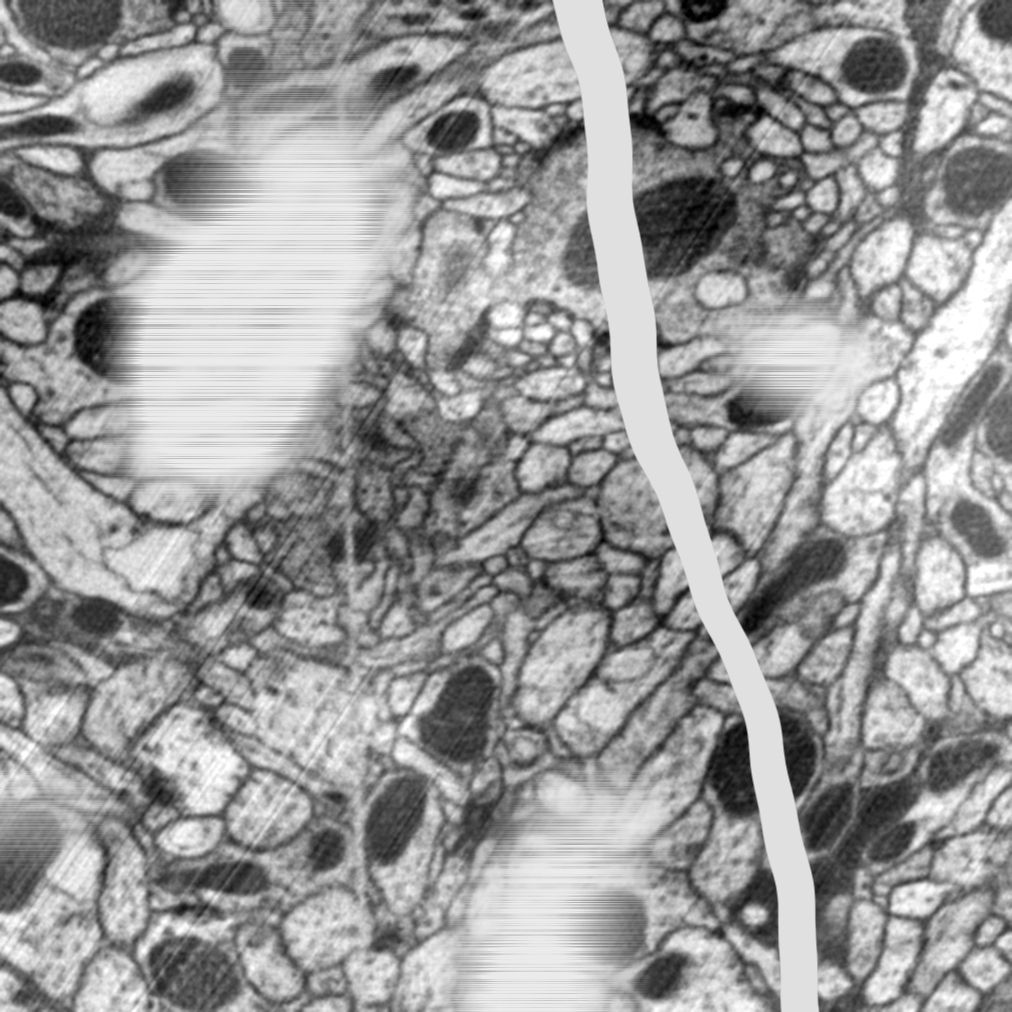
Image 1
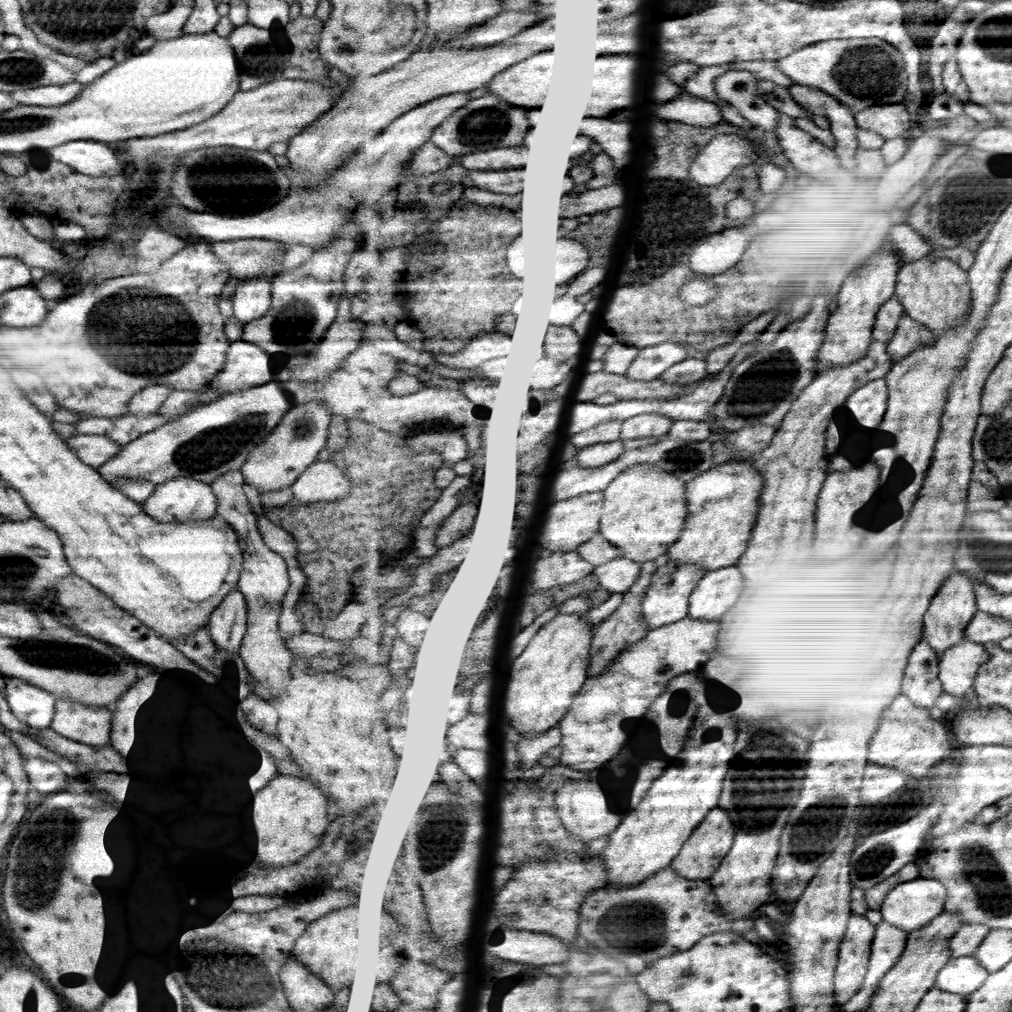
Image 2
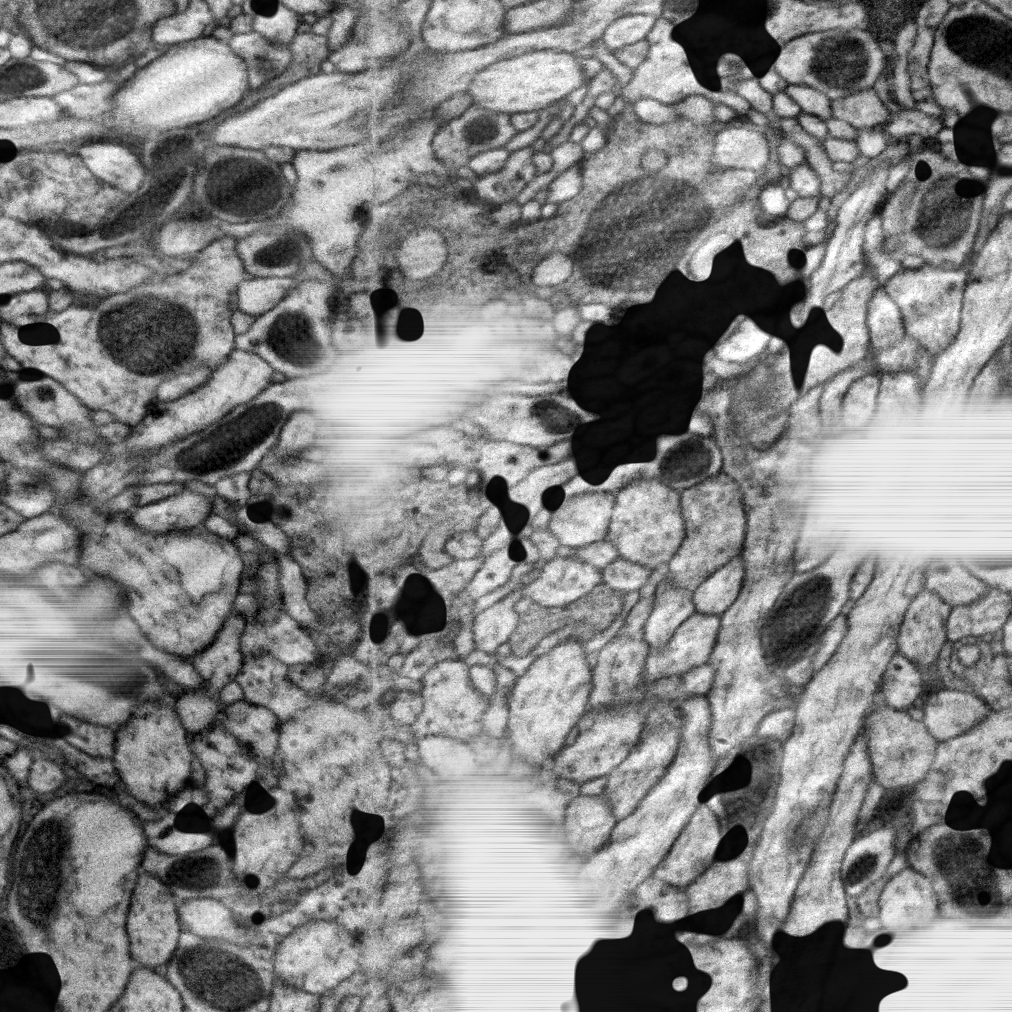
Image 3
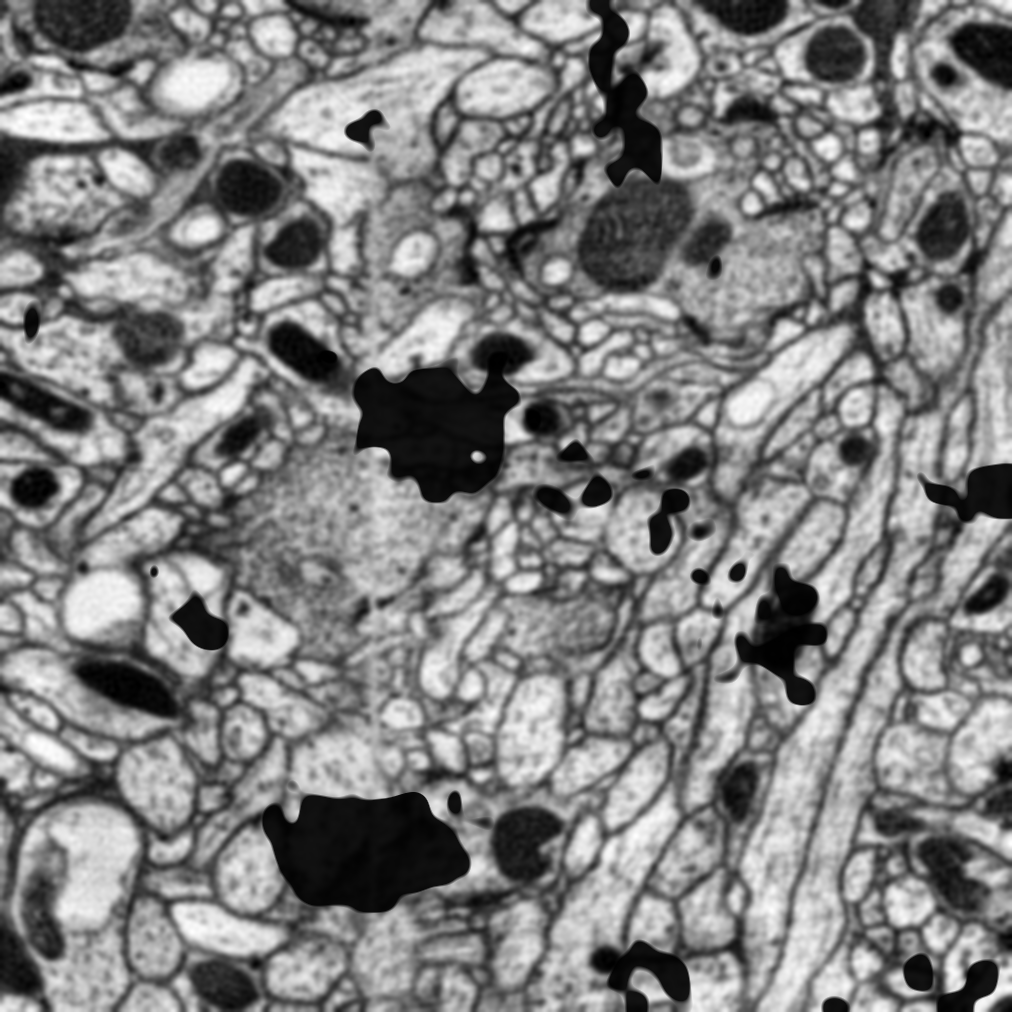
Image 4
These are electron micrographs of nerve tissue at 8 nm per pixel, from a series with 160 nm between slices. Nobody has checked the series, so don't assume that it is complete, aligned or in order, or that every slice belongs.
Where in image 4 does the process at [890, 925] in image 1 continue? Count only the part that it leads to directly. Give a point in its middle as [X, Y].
[868, 962]

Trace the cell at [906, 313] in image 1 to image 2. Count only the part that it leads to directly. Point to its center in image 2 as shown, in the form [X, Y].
[911, 336]

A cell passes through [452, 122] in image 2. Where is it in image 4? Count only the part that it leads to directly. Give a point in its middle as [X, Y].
[474, 137]

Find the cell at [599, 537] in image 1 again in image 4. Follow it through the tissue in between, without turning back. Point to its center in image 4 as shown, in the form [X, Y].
[580, 512]

